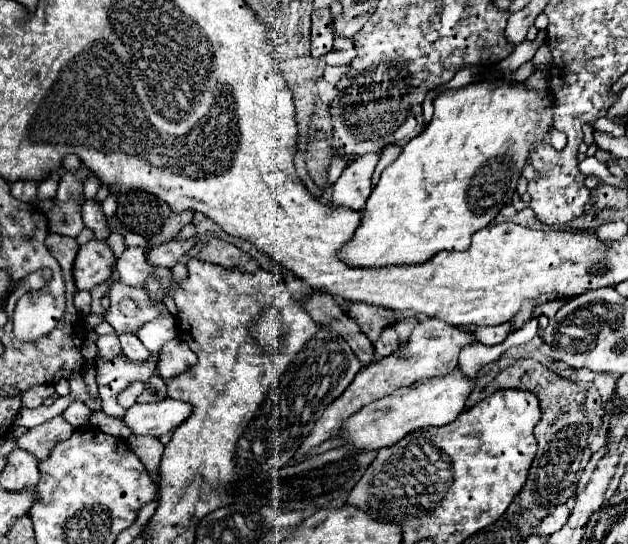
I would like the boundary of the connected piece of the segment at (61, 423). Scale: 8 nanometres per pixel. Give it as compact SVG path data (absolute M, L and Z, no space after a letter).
M59 414L27 430L21 438L17 438L17 446L27 448L27 452L33 452L37 460L47 460L55 444L67 440L71 434L73 434L73 426Z

